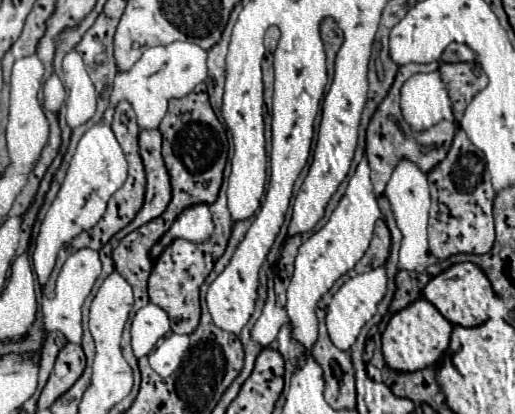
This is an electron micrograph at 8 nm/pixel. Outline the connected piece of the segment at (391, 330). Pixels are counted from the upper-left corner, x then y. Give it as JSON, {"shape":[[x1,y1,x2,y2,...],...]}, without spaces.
{"shape":[[418,299,418,303,412,303,410,307,406,307,406,311,398,311,382,333,382,353,386,365,392,371,402,373,414,373,428,367,436,367,440,365,442,355,450,345,450,335,452,323,444,319,432,303,428,303,426,299]]}

